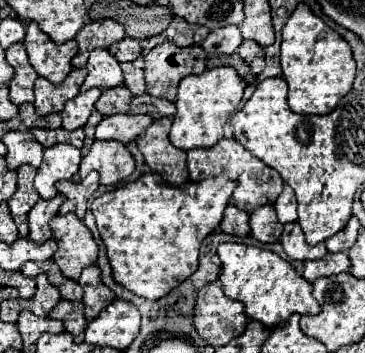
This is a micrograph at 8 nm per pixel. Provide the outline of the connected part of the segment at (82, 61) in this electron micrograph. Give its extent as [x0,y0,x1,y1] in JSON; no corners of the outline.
[72,19,124,67]

